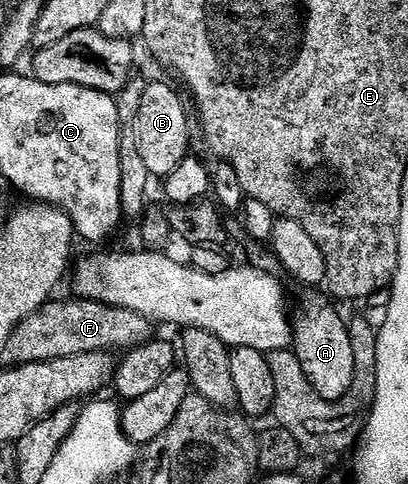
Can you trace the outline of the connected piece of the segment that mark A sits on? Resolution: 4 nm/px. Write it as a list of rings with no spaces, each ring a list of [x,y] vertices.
[[[311,291],[303,301],[303,314],[293,321],[293,352],[305,371],[307,385],[326,401],[340,401],[353,387],[355,364],[348,322],[334,309],[332,298]]]

